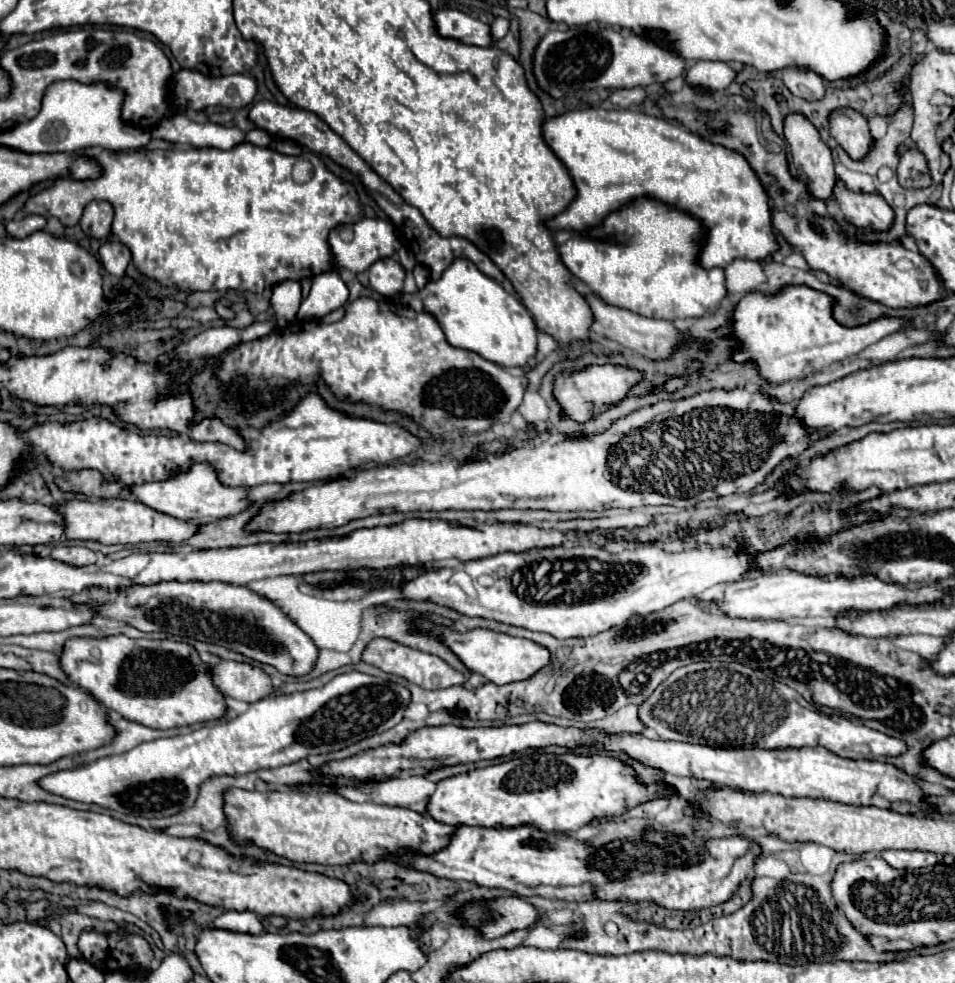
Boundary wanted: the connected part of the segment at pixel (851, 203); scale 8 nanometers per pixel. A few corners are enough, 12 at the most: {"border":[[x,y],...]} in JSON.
{"border":[[834,188],[846,220],[856,228],[886,232],[894,210],[880,194]]}

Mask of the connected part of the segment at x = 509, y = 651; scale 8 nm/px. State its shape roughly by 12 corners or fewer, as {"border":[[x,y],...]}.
{"border":[[448,628],[444,644],[498,686],[528,680],[550,650],[526,638]]}

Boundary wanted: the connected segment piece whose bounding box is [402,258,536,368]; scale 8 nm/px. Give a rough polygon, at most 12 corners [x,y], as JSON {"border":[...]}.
{"border":[[464,258],[404,294],[452,346],[514,368],[536,324]]}

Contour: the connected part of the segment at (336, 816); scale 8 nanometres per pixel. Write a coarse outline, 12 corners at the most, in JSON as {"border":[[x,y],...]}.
{"border":[[228,788],[238,844],[292,862],[432,854],[454,832],[334,792]]}

